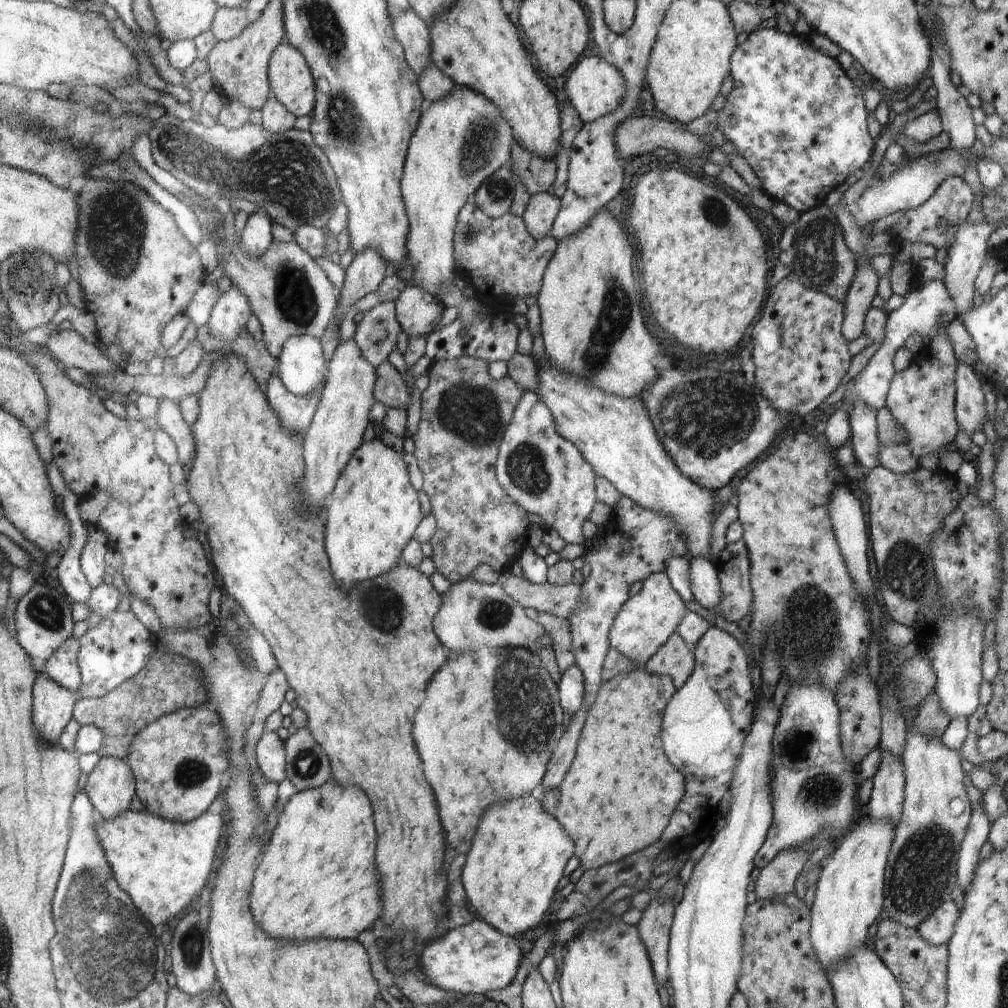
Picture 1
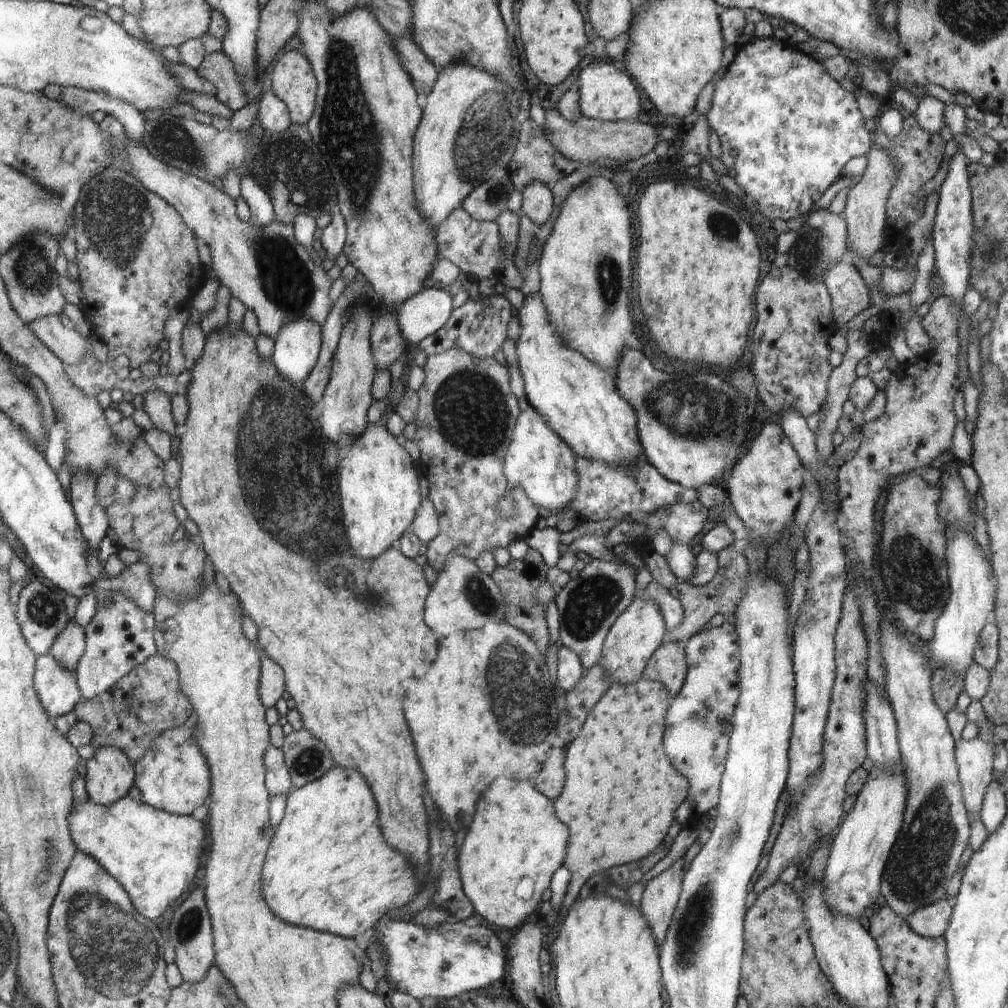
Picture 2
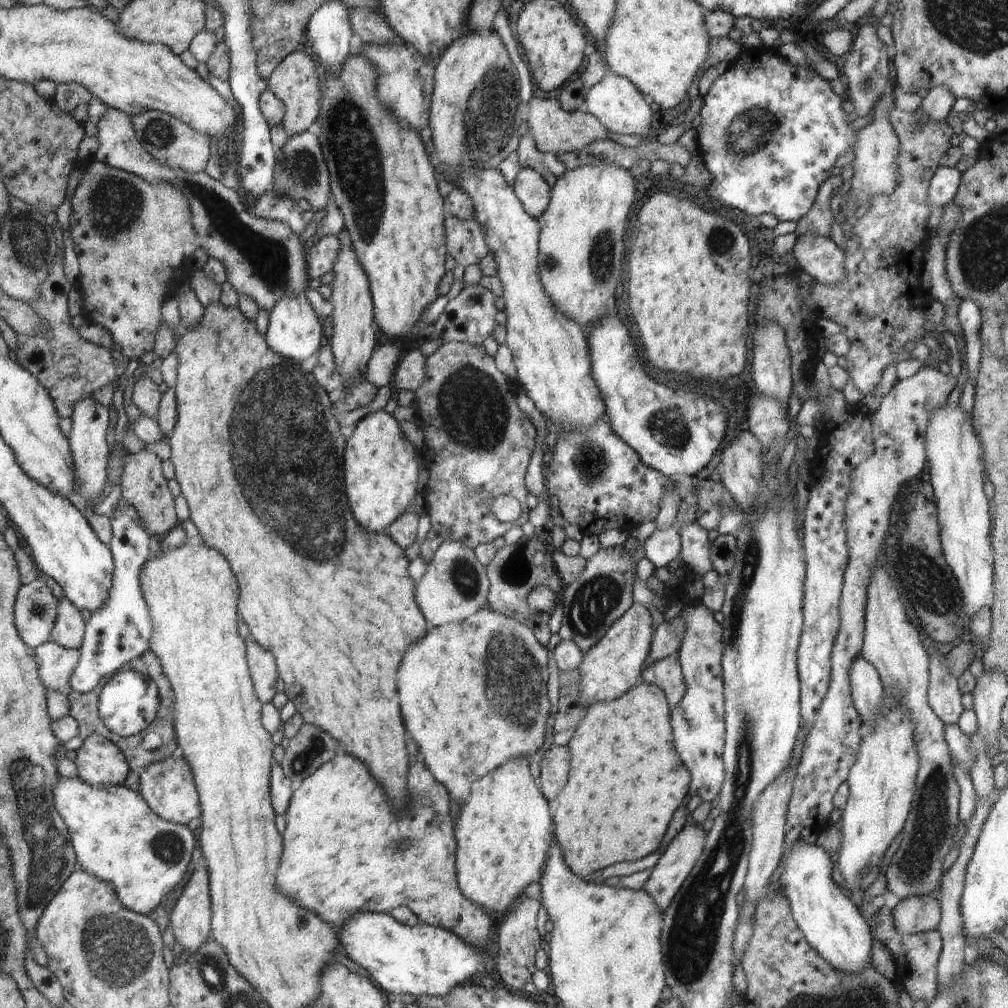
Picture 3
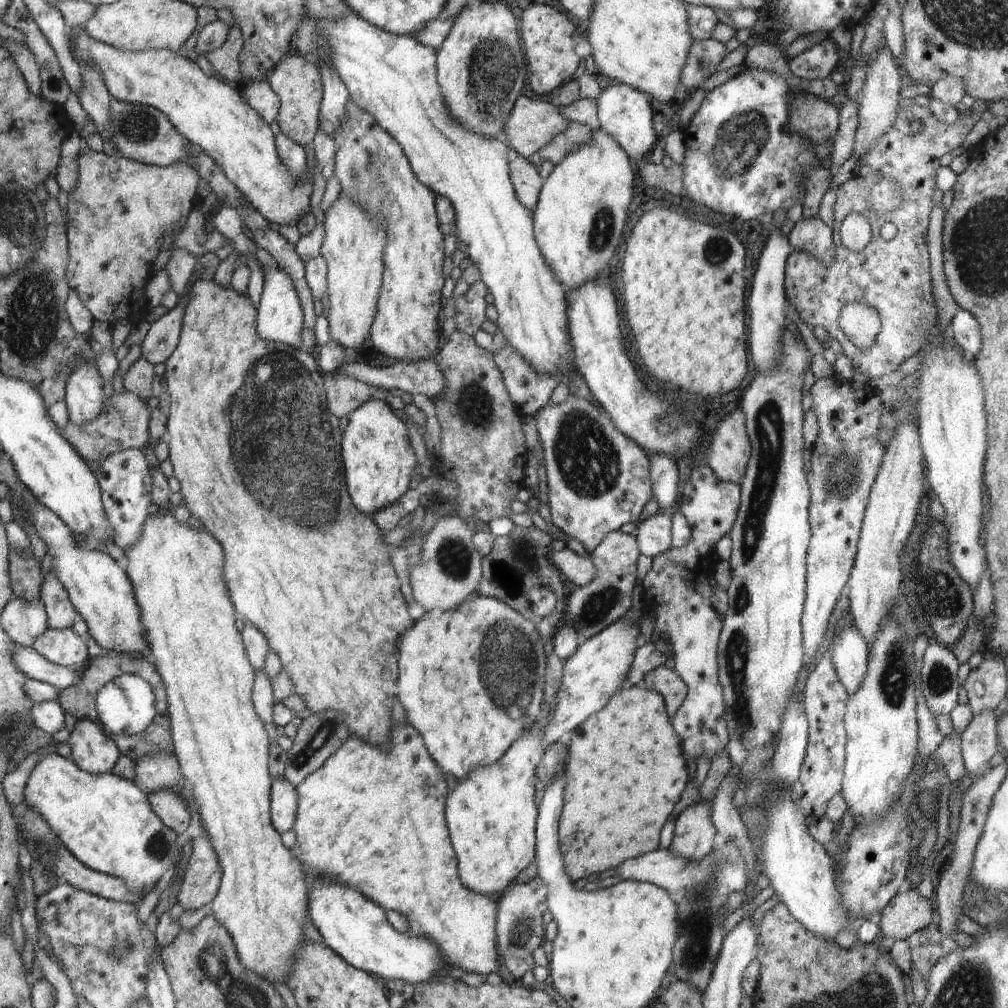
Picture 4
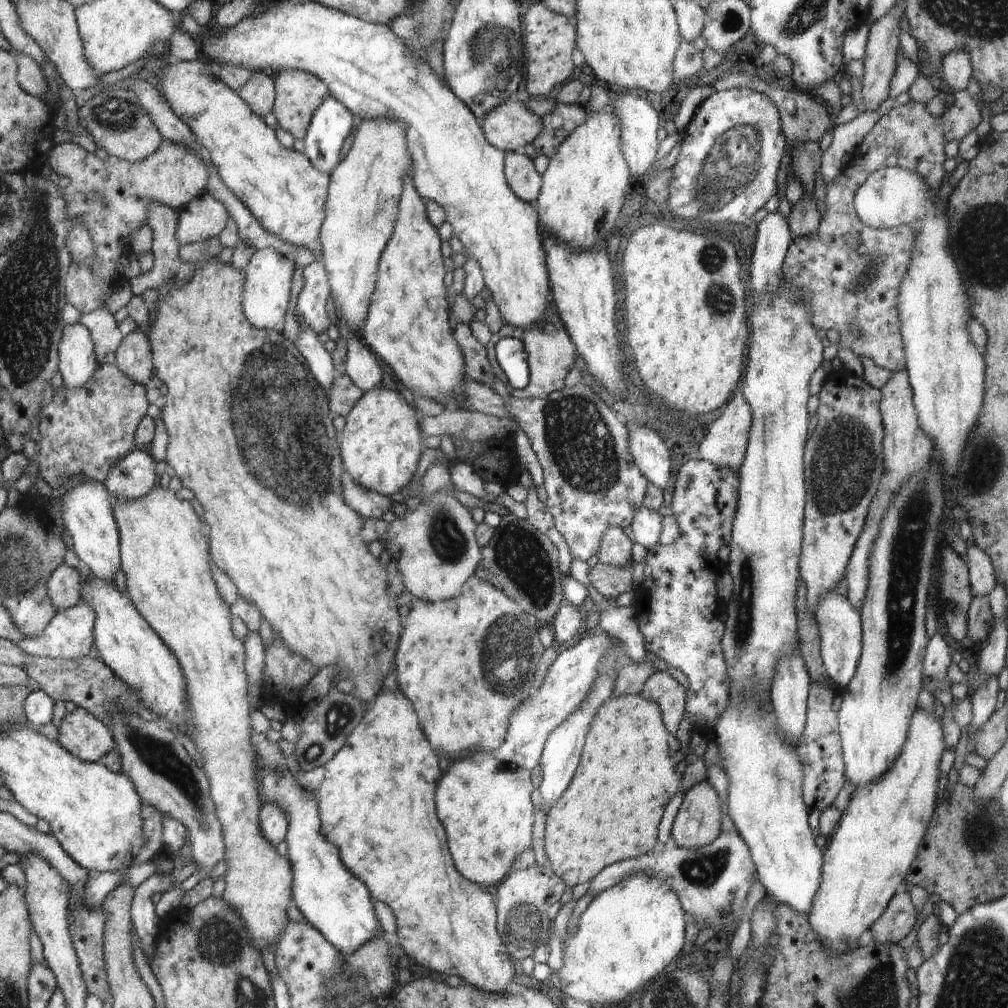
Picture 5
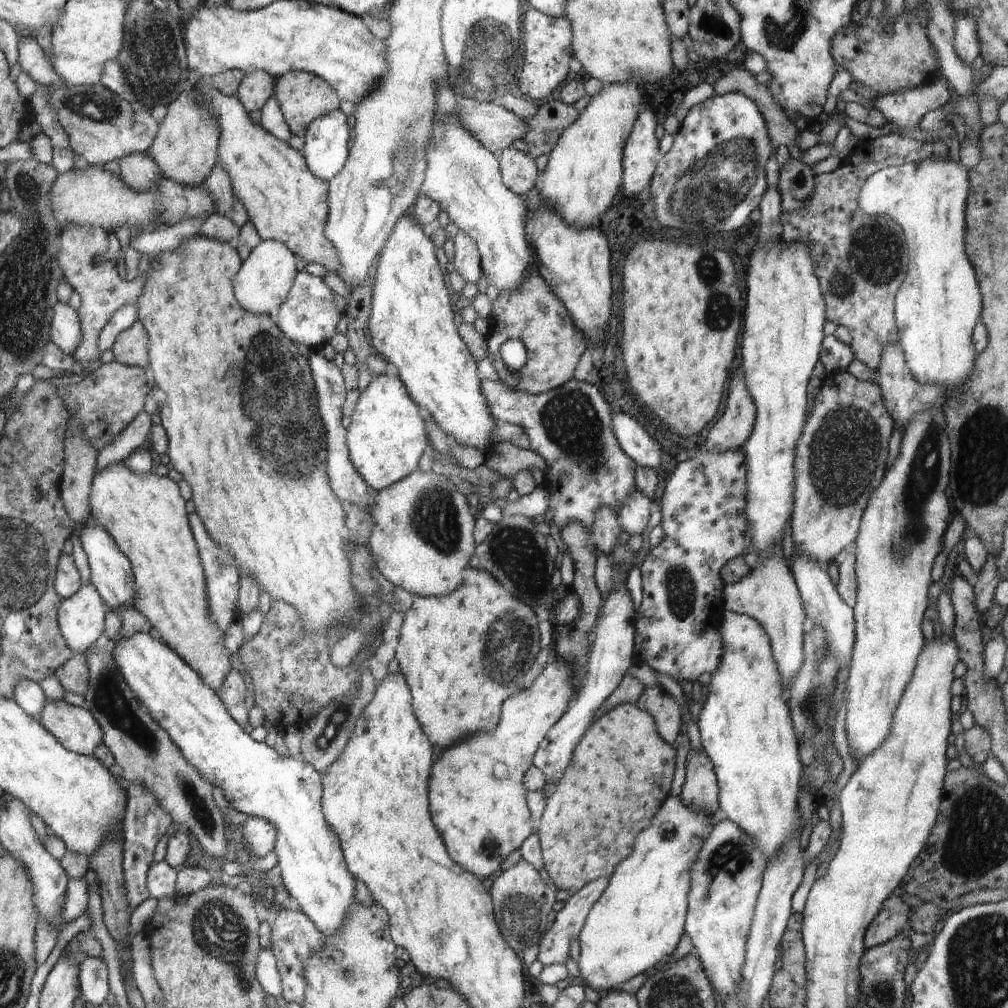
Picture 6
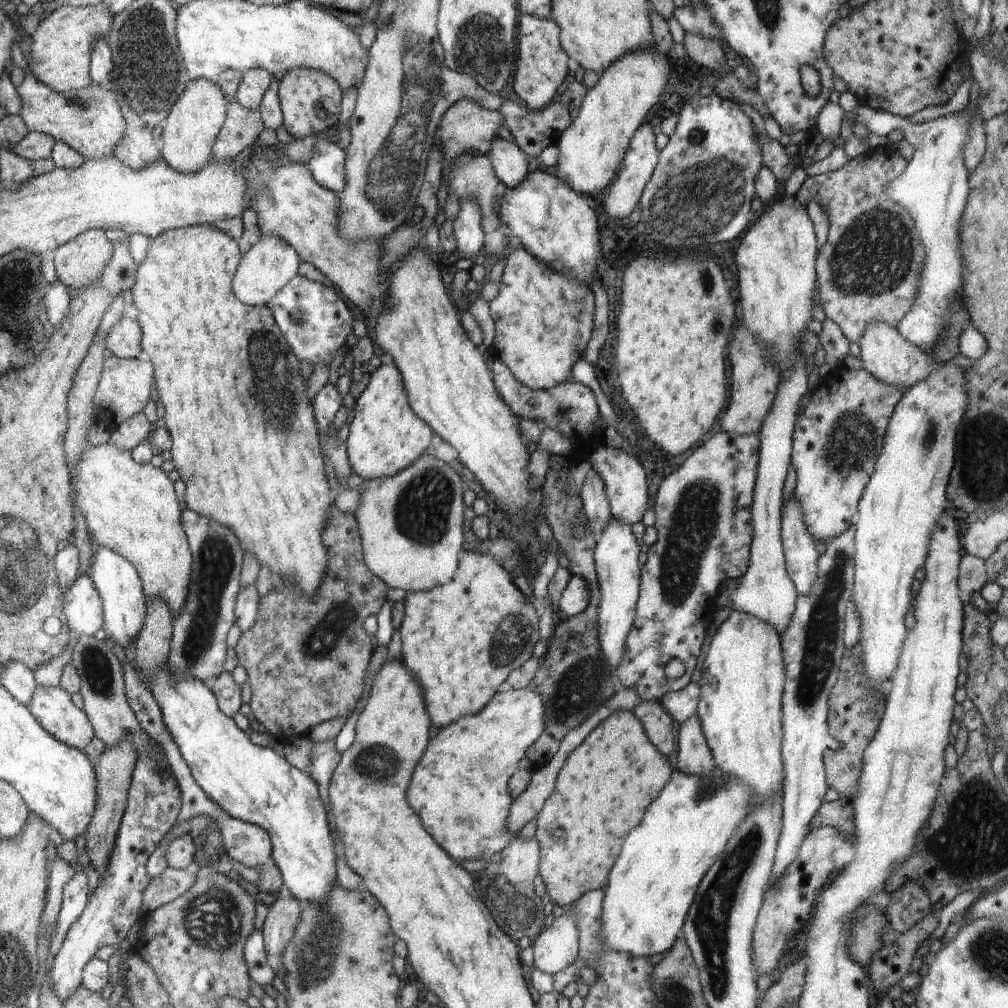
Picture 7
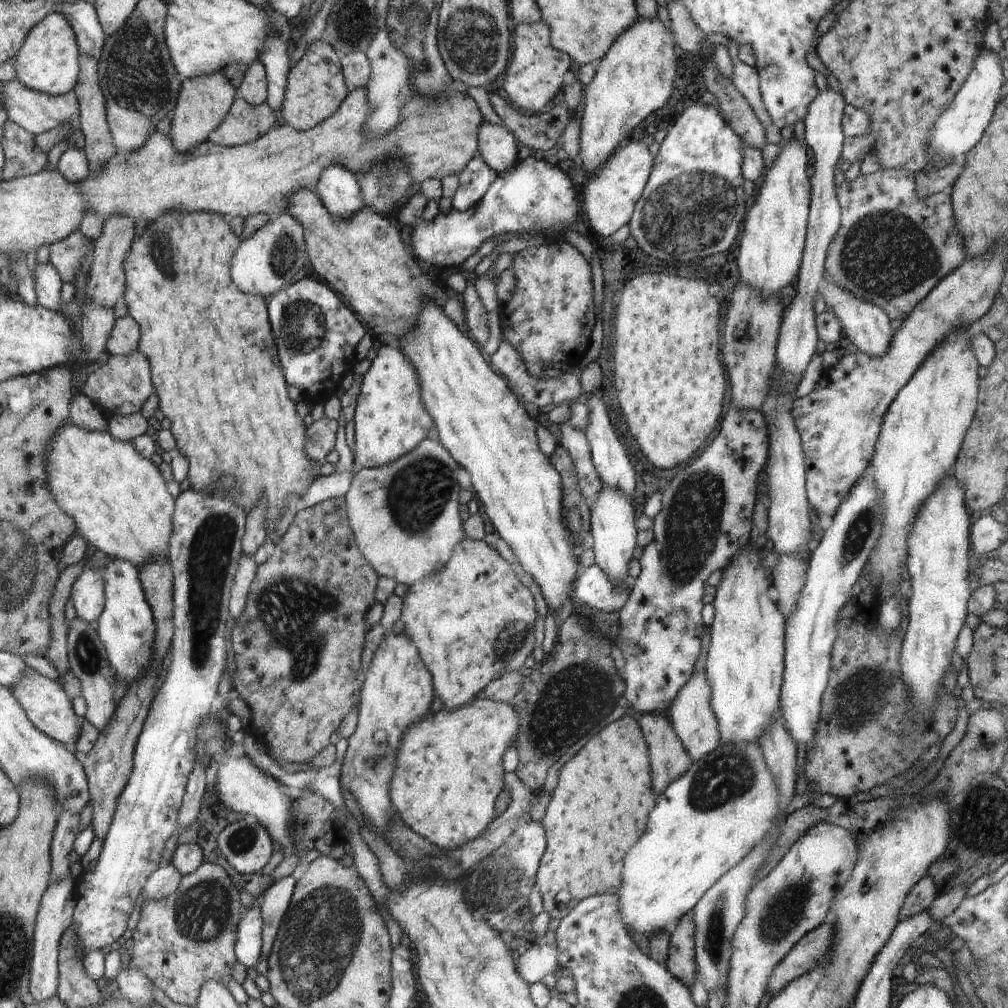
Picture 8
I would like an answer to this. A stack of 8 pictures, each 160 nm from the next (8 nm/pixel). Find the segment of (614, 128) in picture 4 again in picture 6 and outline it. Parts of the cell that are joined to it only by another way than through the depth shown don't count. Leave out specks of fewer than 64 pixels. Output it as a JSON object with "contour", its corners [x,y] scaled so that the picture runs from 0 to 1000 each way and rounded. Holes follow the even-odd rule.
{"contour":[[[639,105],[634,107],[634,116],[626,136],[623,136],[621,152],[619,152],[619,194],[633,194],[645,181],[651,167],[647,161],[653,151],[653,137],[649,135],[651,119],[645,111],[639,111]]]}

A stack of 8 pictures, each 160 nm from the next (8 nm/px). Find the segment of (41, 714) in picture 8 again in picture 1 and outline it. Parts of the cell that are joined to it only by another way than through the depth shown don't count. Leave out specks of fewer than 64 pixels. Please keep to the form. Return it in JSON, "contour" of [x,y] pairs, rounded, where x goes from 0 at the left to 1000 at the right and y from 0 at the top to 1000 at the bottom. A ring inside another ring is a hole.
{"contour":[[[100,751],[88,767],[83,785],[104,813],[121,810],[137,788],[133,765],[122,753],[111,751]]]}

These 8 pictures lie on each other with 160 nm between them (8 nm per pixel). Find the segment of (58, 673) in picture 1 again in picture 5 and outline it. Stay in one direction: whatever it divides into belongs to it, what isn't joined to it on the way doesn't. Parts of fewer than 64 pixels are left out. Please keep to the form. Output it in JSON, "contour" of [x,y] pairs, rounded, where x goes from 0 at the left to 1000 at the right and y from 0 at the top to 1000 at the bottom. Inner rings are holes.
{"contour":[[[63,559],[47,577],[47,589],[57,607],[73,601],[81,593],[81,573],[77,563]]]}

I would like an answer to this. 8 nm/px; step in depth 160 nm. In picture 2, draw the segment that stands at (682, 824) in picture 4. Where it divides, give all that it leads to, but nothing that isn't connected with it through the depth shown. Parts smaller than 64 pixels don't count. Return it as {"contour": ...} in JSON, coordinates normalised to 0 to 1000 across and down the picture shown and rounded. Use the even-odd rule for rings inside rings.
{"contour":[[[677,849],[642,875],[638,883],[635,901],[655,938],[661,933],[663,917],[666,917],[670,899],[674,895],[679,868]]]}

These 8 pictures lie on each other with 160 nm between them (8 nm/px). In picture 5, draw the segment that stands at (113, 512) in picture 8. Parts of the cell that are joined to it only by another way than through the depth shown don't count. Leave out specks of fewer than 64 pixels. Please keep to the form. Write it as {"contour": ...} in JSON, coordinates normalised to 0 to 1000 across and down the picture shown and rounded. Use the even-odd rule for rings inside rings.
{"contour":[[[159,480],[153,481],[152,485],[142,493],[136,495],[124,495],[123,493],[117,493],[116,495],[109,494],[109,498],[111,498],[113,512],[118,523],[119,538],[121,539],[121,567],[123,567],[125,571],[127,591],[129,591],[133,601],[137,603],[138,608],[146,614],[149,621],[158,629],[158,632],[166,638],[171,649],[174,649],[175,653],[178,654],[179,661],[182,662],[182,670],[186,674],[186,688],[189,692],[189,707],[191,710],[191,718],[189,719],[191,726],[187,730],[190,732],[189,741],[191,741],[196,755],[199,756],[201,765],[206,769],[206,772],[209,773],[209,793],[213,800],[214,810],[217,812],[217,814],[221,816],[222,835],[225,835],[225,847],[222,853],[225,855],[226,862],[222,870],[224,882],[222,883],[220,891],[238,908],[238,911],[242,912],[251,936],[256,942],[260,942],[261,938],[266,936],[273,937],[273,935],[280,930],[280,927],[282,927],[284,919],[286,919],[288,912],[286,911],[284,903],[286,899],[290,897],[292,863],[288,853],[286,853],[283,848],[278,848],[272,843],[272,837],[265,833],[264,829],[260,827],[260,821],[258,821],[257,812],[262,796],[260,794],[260,788],[258,788],[258,776],[256,774],[256,748],[254,748],[248,736],[248,714],[246,714],[248,700],[246,700],[246,694],[244,694],[245,667],[242,667],[243,641],[240,641],[240,637],[232,631],[229,620],[231,612],[229,604],[224,597],[222,597],[222,593],[218,591],[218,585],[216,584],[212,571],[209,569],[208,542],[206,538],[204,538],[204,532],[198,528],[198,526],[202,524],[202,520],[198,520],[198,515],[196,515],[192,504],[188,502],[188,498],[177,494],[175,489],[168,483],[162,484]]]}

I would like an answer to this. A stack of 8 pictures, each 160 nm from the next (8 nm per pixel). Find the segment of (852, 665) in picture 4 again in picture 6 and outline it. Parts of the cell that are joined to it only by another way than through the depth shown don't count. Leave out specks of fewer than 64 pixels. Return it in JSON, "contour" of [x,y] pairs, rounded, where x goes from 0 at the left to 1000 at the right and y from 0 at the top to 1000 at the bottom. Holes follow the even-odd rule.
{"contour":[[[798,547],[787,550],[785,568],[789,573],[799,611],[808,620],[815,620],[820,627],[820,634],[824,646],[830,649],[833,656],[833,664],[844,655],[846,639],[848,636],[846,603],[841,602],[831,590],[829,581],[823,576],[817,561],[809,554],[803,553]]]}

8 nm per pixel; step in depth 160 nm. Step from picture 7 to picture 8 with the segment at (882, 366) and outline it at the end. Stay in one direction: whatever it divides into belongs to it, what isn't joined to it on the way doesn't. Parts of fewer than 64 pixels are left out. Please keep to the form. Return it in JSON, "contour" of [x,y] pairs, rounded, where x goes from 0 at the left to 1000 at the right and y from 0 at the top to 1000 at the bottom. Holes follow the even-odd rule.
{"contour":[[[821,275],[815,278],[814,293],[829,315],[834,319],[835,325],[839,328],[839,333],[845,341],[849,342],[851,348],[862,351],[863,354],[874,354],[884,342],[884,333],[887,331],[887,324],[883,321],[882,313],[872,305],[858,299],[857,297],[842,291],[842,288],[830,283]]]}

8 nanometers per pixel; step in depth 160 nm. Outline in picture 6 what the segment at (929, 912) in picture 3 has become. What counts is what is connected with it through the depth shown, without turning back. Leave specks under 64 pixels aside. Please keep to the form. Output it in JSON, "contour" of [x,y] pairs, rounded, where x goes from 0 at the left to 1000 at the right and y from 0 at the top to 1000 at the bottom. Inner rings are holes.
{"contour":[[[883,888],[857,926],[858,940],[877,937],[897,925],[902,913],[903,898],[904,895],[896,889]]]}

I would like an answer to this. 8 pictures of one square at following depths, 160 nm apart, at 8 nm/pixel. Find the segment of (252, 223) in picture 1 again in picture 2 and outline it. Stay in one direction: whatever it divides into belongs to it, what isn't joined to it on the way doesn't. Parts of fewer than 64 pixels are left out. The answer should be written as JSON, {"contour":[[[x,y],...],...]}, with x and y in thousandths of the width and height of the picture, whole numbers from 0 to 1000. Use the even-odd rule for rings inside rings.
{"contour":[[[240,174],[237,182],[239,194],[249,208],[248,218],[258,226],[263,225],[272,218],[269,196],[250,174]]]}

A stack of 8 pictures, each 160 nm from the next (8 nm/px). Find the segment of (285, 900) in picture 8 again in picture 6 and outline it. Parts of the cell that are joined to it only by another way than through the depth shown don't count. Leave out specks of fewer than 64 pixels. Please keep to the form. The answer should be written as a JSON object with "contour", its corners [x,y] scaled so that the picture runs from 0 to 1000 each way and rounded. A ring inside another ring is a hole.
{"contour":[[[276,902],[277,906],[269,918],[269,943],[272,945],[275,961],[279,968],[279,987],[286,994],[300,996],[304,982],[301,954],[310,945],[315,944],[320,938],[321,928],[314,919],[297,902]]]}

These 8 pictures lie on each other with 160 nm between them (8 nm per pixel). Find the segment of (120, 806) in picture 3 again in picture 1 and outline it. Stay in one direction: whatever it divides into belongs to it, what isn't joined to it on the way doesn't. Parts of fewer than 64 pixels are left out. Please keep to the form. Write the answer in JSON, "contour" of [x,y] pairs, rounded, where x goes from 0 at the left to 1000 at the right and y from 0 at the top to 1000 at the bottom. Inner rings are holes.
{"contour":[[[127,803],[121,810],[104,813],[97,825],[106,851],[111,851],[111,863],[119,871],[119,879],[131,887],[131,895],[143,903],[147,915],[157,919],[198,887],[210,865],[218,823],[220,812],[216,808],[202,808],[194,815],[176,816],[145,804]]]}

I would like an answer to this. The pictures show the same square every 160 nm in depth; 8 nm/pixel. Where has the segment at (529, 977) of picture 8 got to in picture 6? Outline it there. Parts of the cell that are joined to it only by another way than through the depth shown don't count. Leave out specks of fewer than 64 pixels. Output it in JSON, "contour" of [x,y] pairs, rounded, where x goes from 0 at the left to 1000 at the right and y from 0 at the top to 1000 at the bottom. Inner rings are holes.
{"contour":[[[605,871],[591,872],[579,878],[573,885],[565,887],[561,899],[551,908],[551,917],[538,935],[535,935],[533,951],[539,958],[562,956],[565,950],[565,937],[573,932],[583,906],[589,901],[590,895],[598,889]]]}

